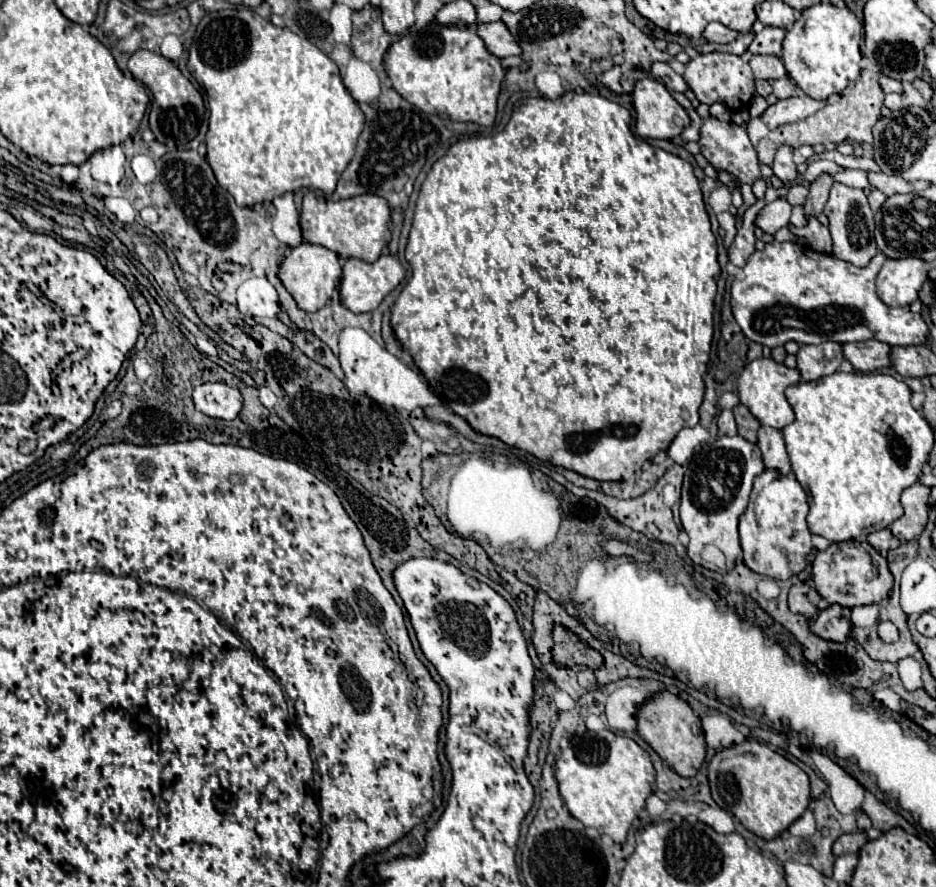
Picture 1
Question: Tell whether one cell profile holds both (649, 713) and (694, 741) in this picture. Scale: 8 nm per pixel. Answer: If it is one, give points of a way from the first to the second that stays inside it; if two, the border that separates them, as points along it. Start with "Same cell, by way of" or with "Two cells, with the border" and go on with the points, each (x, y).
Same cell, by way of (684, 729)

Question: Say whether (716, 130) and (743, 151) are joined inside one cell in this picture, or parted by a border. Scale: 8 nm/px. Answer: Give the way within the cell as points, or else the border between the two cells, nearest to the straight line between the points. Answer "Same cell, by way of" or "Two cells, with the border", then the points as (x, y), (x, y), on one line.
Same cell, by way of (727, 146)

